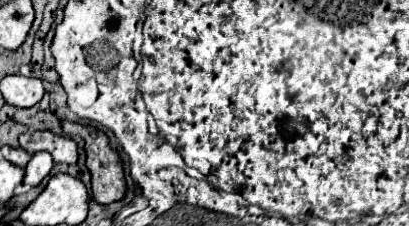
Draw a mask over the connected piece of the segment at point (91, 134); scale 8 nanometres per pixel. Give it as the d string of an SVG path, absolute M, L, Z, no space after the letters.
M61 121L61 129L67 135L71 135L71 137L77 135L85 141L93 201L107 205L107 203L123 199L123 195L125 195L123 167L121 167L119 155L109 147L107 135L93 127L71 123L71 121Z

